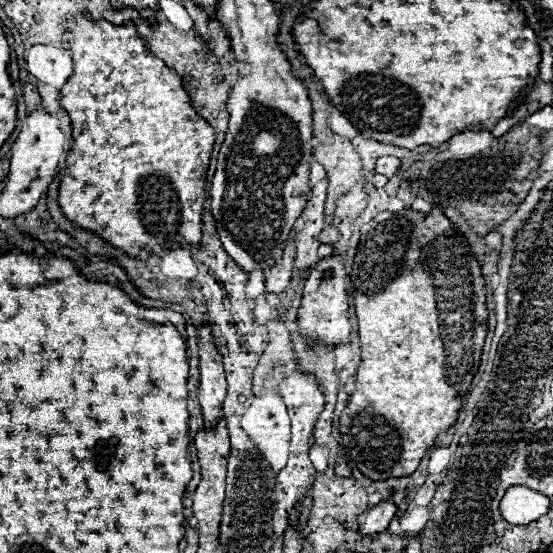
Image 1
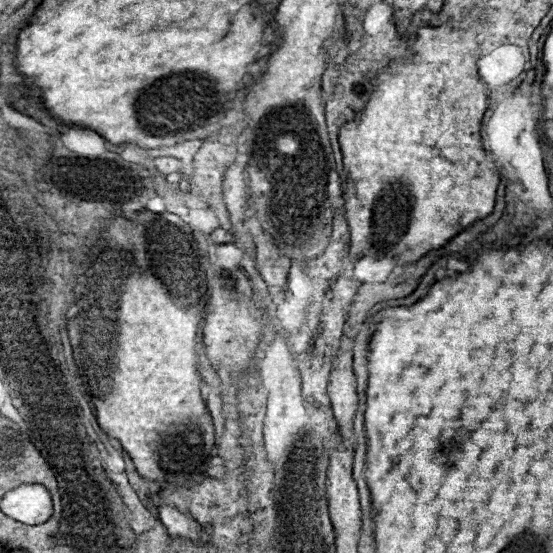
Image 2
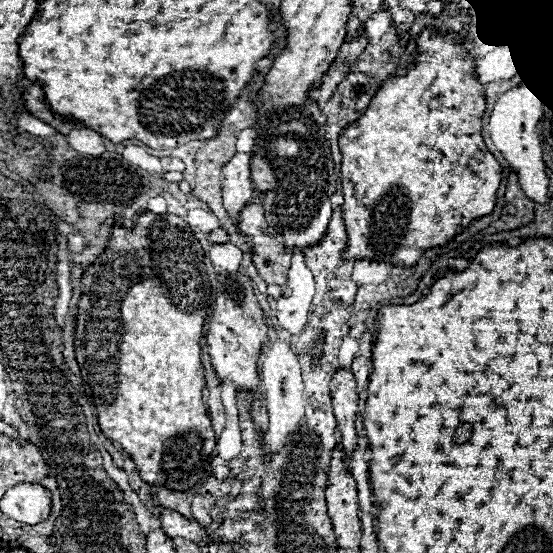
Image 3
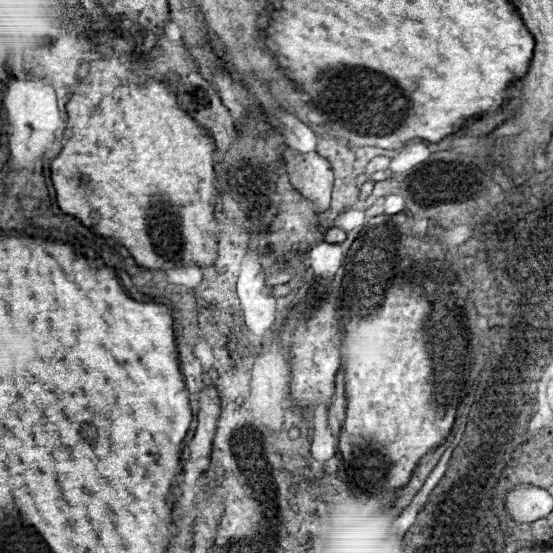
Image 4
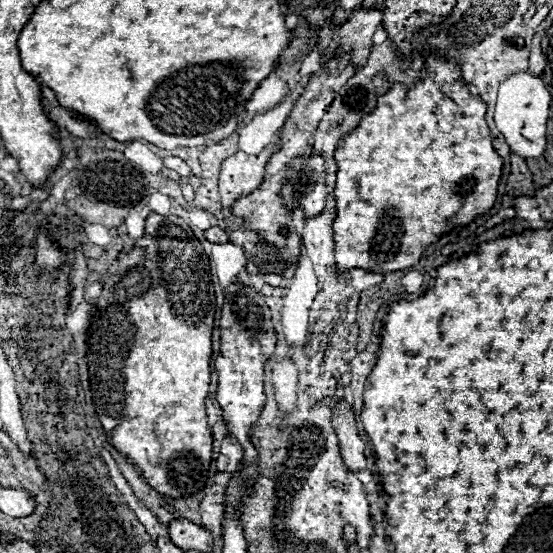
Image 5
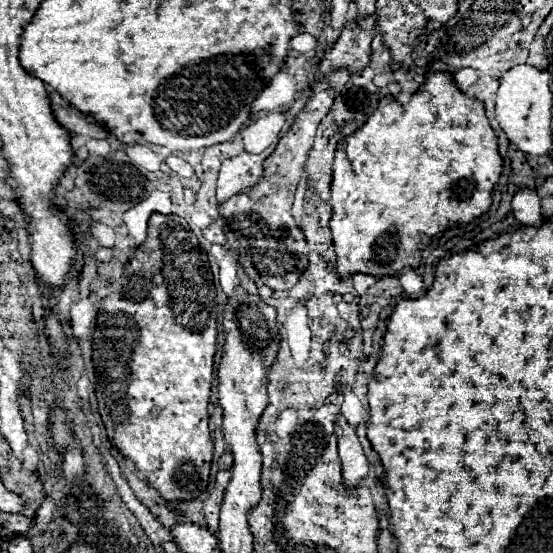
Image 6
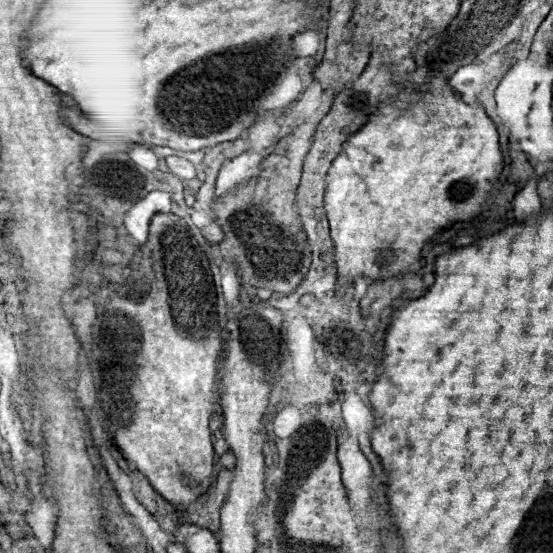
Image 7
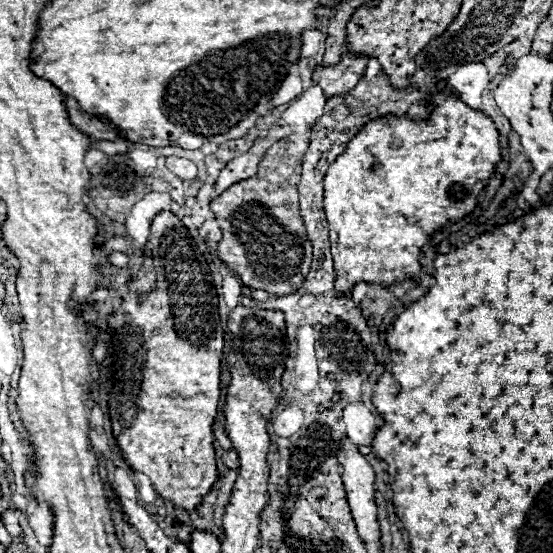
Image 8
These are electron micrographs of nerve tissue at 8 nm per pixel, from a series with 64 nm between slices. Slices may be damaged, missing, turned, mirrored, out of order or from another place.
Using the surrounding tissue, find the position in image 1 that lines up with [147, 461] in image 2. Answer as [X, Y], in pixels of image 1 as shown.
[405, 461]

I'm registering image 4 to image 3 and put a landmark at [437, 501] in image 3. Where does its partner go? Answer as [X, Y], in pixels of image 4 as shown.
[115, 501]

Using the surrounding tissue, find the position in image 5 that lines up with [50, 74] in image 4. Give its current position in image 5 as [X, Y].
[502, 74]

